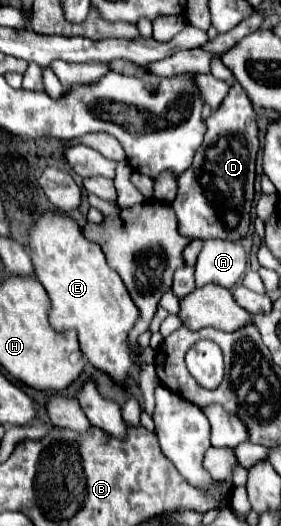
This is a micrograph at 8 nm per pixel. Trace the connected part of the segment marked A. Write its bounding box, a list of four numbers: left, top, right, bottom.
[196,240,246,288]

